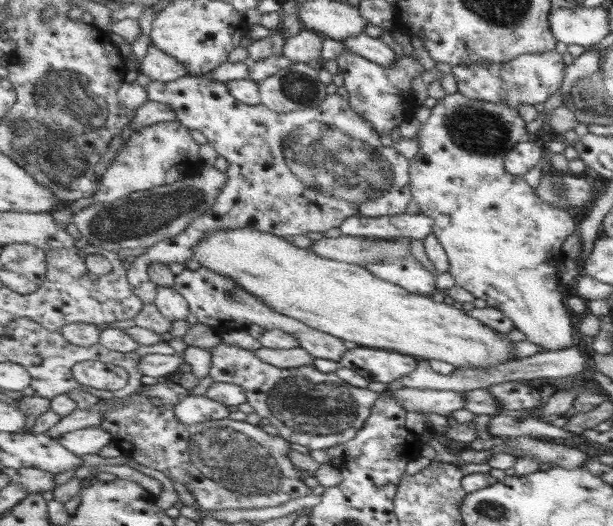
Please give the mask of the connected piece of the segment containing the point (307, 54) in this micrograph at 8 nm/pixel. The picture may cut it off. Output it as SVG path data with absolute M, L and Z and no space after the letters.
M303 29L298 35L287 38L284 57L293 62L314 61L321 58L325 36L313 30Z

